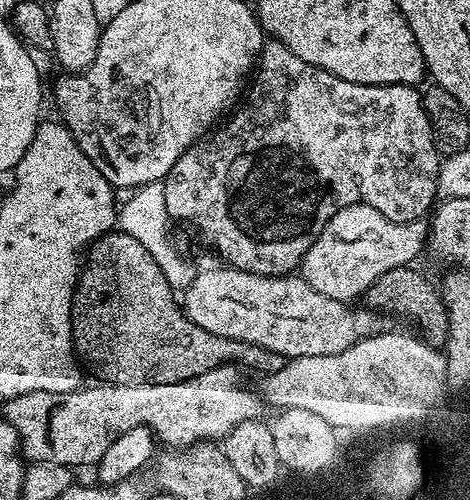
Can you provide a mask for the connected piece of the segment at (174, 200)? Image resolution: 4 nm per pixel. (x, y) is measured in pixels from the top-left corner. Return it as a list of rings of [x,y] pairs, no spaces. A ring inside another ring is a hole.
[[[269,40],[261,47],[259,61],[255,66],[255,77],[252,79],[251,85],[248,87],[249,99],[245,102],[245,107],[226,124],[225,127],[214,129],[212,133],[201,139],[191,148],[187,148],[187,152],[183,152],[183,156],[179,156],[179,160],[175,160],[175,164],[171,168],[171,172],[167,172],[167,176],[163,179],[166,188],[166,202],[167,212],[169,217],[178,222],[193,221],[195,225],[201,229],[201,234],[207,241],[213,242],[213,246],[226,258],[228,265],[234,270],[249,270],[252,274],[288,274],[292,275],[294,271],[300,267],[302,258],[308,252],[308,249],[315,244],[316,238],[324,230],[324,226],[341,208],[347,205],[355,205],[361,203],[363,205],[370,205],[371,208],[377,208],[379,212],[387,216],[388,220],[397,222],[415,221],[417,219],[424,219],[426,215],[434,209],[435,199],[437,198],[437,173],[441,167],[442,159],[439,157],[437,145],[433,142],[433,129],[429,123],[429,117],[425,111],[425,100],[422,91],[417,86],[368,86],[367,84],[355,84],[351,80],[343,80],[339,76],[335,76],[331,72],[327,72],[323,68],[319,68],[315,64],[307,64],[307,60],[299,60],[299,56],[295,56],[295,52],[291,52],[276,40]]]

